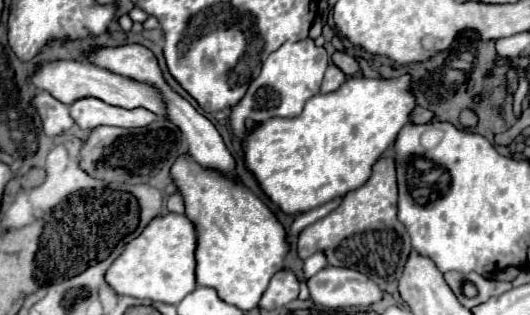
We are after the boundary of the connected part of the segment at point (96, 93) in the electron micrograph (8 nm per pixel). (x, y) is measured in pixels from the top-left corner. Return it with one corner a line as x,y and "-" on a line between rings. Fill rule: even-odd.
77,61
47,63
47,65
39,67
39,71
31,77
31,83
37,89
49,91
55,99
59,99
65,105
69,105
81,97
97,97
97,99
103,99
105,103
119,105
125,109
145,107
145,109
153,111
155,115
165,115
165,103
163,103
161,95
157,93
157,89
153,89
151,85
145,85
141,81
133,81
133,79
121,77
117,73
109,73
109,69
101,69
99,65
93,65
93,63
77,63

